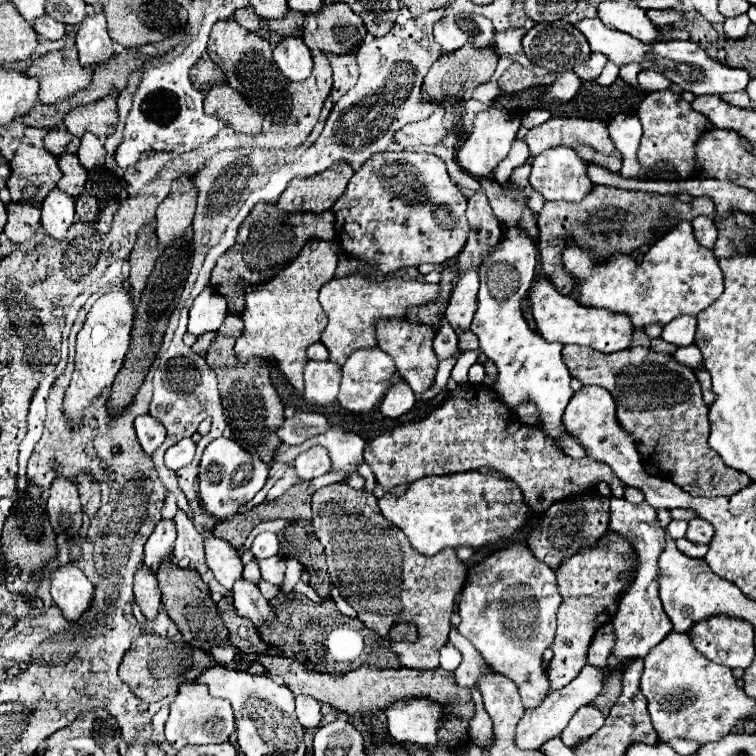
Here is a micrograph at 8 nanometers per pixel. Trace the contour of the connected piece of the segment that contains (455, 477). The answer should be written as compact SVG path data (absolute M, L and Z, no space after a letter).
M476 470L416 480L400 498L384 494L378 506L384 518L396 524L408 536L412 548L424 556L434 556L446 546L468 546L478 550L500 540L506 542L534 520L534 512L524 502L518 484L510 478L498 478Z

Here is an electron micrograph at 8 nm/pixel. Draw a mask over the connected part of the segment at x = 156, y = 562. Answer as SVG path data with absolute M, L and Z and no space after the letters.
M160 520L154 532L150 534L146 546L144 546L144 560L142 564L150 568L154 574L158 572L160 564L170 558L174 550L174 540L176 540L176 528L172 520Z

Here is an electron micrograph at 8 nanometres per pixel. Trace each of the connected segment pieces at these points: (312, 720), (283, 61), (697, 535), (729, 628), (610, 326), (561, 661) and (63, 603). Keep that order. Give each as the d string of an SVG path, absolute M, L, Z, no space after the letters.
M296 696L296 716L304 728L316 728L320 724L320 702L310 696Z
M282 38L274 48L274 62L278 64L280 72L292 82L306 80L312 72L312 54L302 38Z
M692 518L688 522L688 530L686 530L686 538L694 544L710 544L714 536L714 528L706 522L706 520L700 520L700 518Z
M712 616L694 624L694 628L690 630L690 638L698 652L702 652L712 662L724 664L728 668L746 668L754 658L754 626L740 618Z
M540 270L536 272L534 284L528 290L528 296L530 296L530 312L534 316L536 330L548 342L584 344L598 352L618 352L628 348L632 342L634 332L628 316L618 316L602 308L580 306L570 296L562 296L558 290L554 290L554 284L550 284L550 278L544 276Z
M608 532L594 548L582 548L572 558L564 560L562 566L556 570L558 588L564 600L558 608L558 630L552 642L554 658L546 668L550 692L562 690L568 682L572 682L578 676L578 672L586 664L588 644L596 628L604 626L606 622L612 622L618 610L620 594L622 590L626 590L626 584L620 580L620 574L632 568L630 556L632 560L636 560L636 552L630 546L630 542L626 542L616 532Z
M66 564L52 574L50 592L66 620L82 618L90 610L94 598L94 586L74 564Z

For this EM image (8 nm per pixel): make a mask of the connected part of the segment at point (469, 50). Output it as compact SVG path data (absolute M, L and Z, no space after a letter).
M466 44L464 48L456 50L456 52L450 52L450 54L444 54L440 56L430 72L426 74L424 78L424 86L422 86L422 100L428 100L428 102L434 102L436 106L442 106L442 108L450 108L454 106L456 102L460 102L464 98L464 94L468 90L474 90L478 88L480 84L488 82L490 76L494 74L496 70L496 62L498 62L498 56L494 54L492 48L474 48L472 44Z

